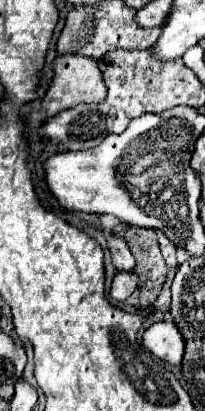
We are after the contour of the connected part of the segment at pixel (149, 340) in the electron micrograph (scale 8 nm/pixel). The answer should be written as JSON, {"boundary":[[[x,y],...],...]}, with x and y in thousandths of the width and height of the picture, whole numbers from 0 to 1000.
{"boundary":[[[771,781],[741,786],[702,815],[693,839],[780,878],[820,888],[878,888],[898,830],[839,781]]]}

